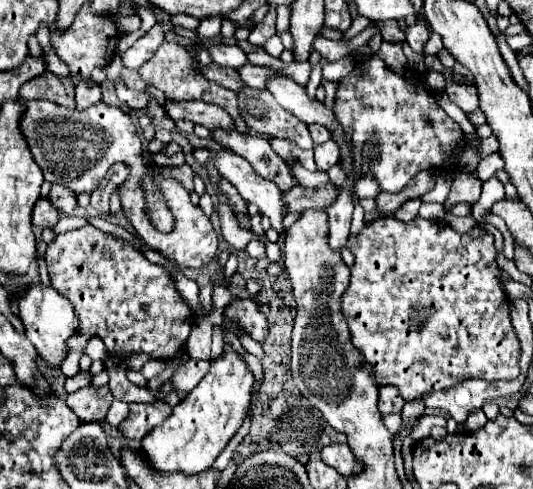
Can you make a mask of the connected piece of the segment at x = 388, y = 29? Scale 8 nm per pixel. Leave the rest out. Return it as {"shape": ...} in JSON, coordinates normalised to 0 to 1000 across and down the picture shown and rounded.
{"shape":[[[728,41],[720,47],[704,45],[715,55],[719,82],[737,88],[754,88],[760,82],[760,67],[749,57],[745,41]]]}

